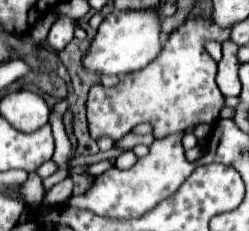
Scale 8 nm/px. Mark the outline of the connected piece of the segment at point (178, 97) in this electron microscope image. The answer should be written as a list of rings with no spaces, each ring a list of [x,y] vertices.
[[[191,17],[183,23],[183,29],[175,29],[167,37],[159,57],[147,67],[127,73],[115,87],[93,85],[87,99],[87,121],[93,139],[109,135],[119,141],[139,123],[151,123],[155,139],[167,137],[177,131],[199,123],[215,123],[223,107],[223,95],[215,83],[217,63],[205,49],[207,41],[227,41],[231,29],[219,29],[215,21],[203,17]]]

